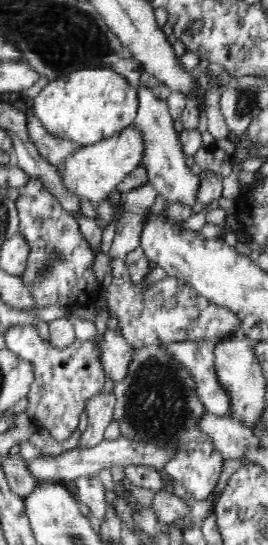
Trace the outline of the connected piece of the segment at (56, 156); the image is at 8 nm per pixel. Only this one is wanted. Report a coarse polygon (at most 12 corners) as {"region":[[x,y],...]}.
{"region":[[30,115],[25,134],[42,157],[58,165],[82,146],[53,136]]}

